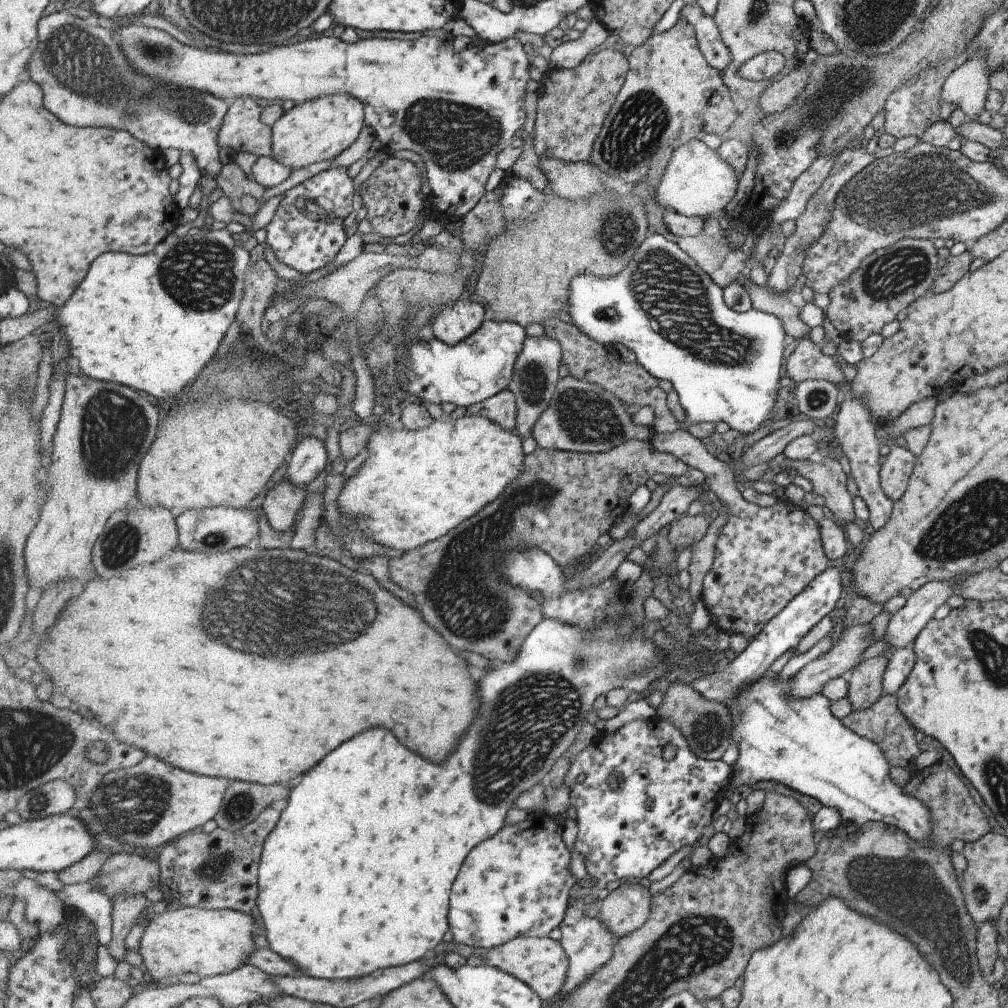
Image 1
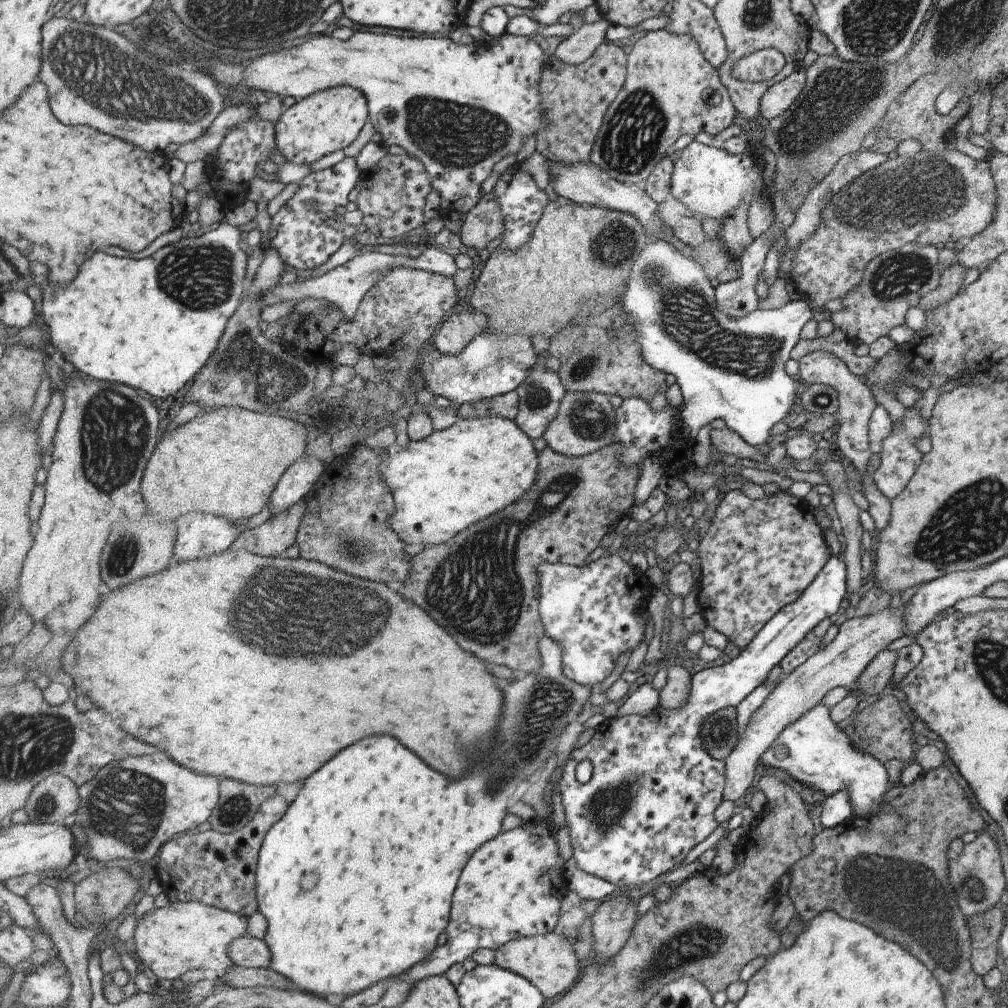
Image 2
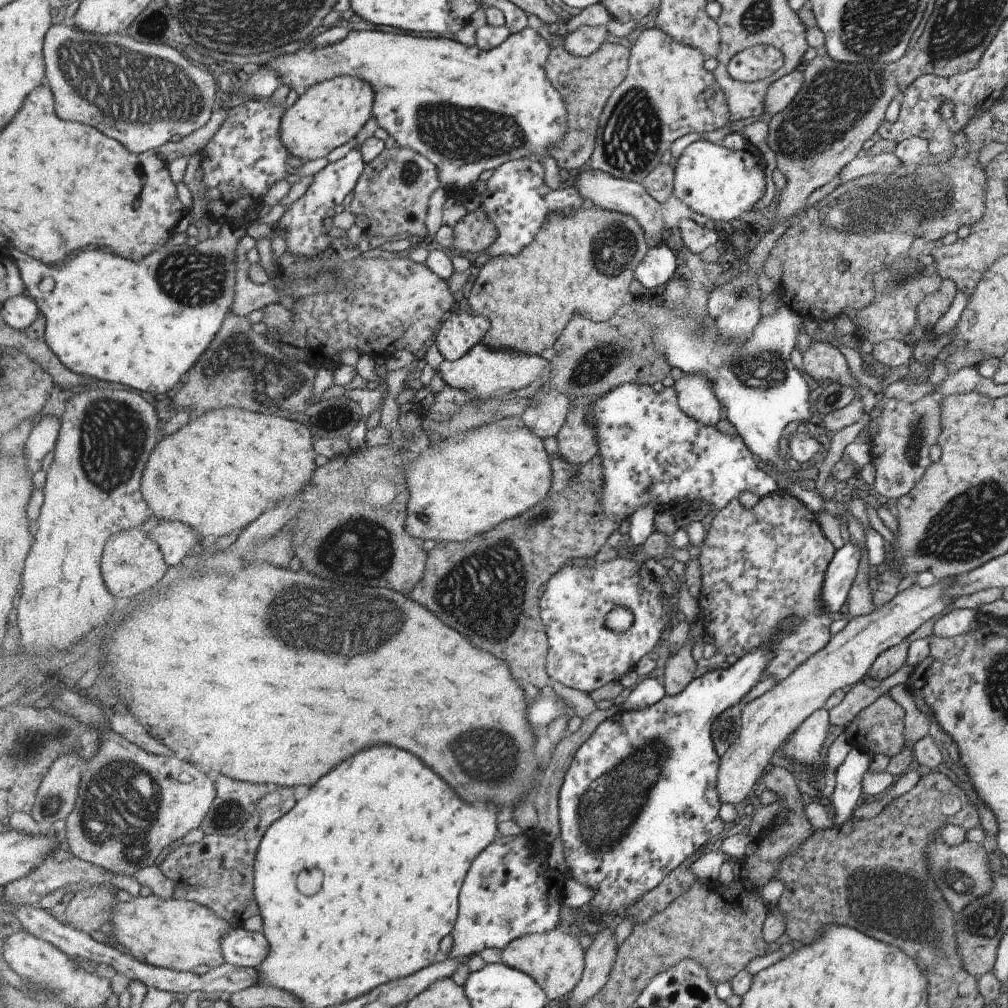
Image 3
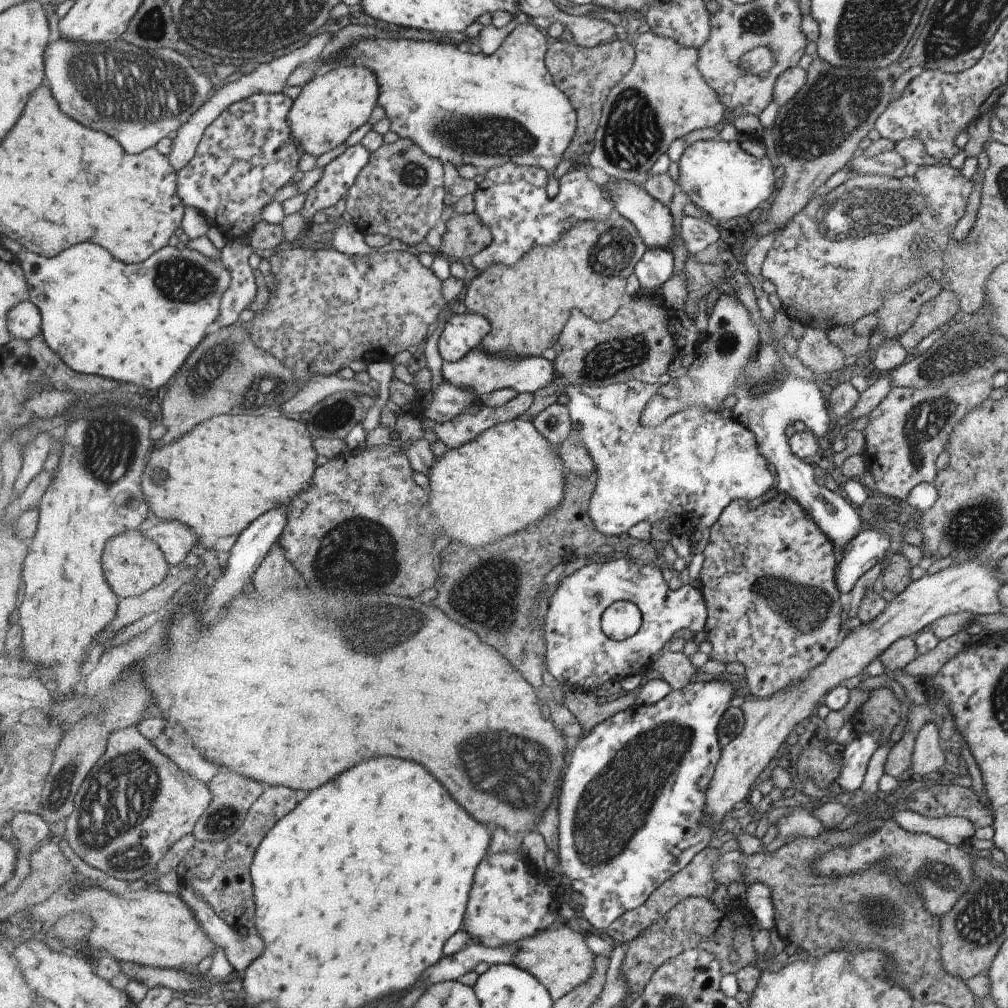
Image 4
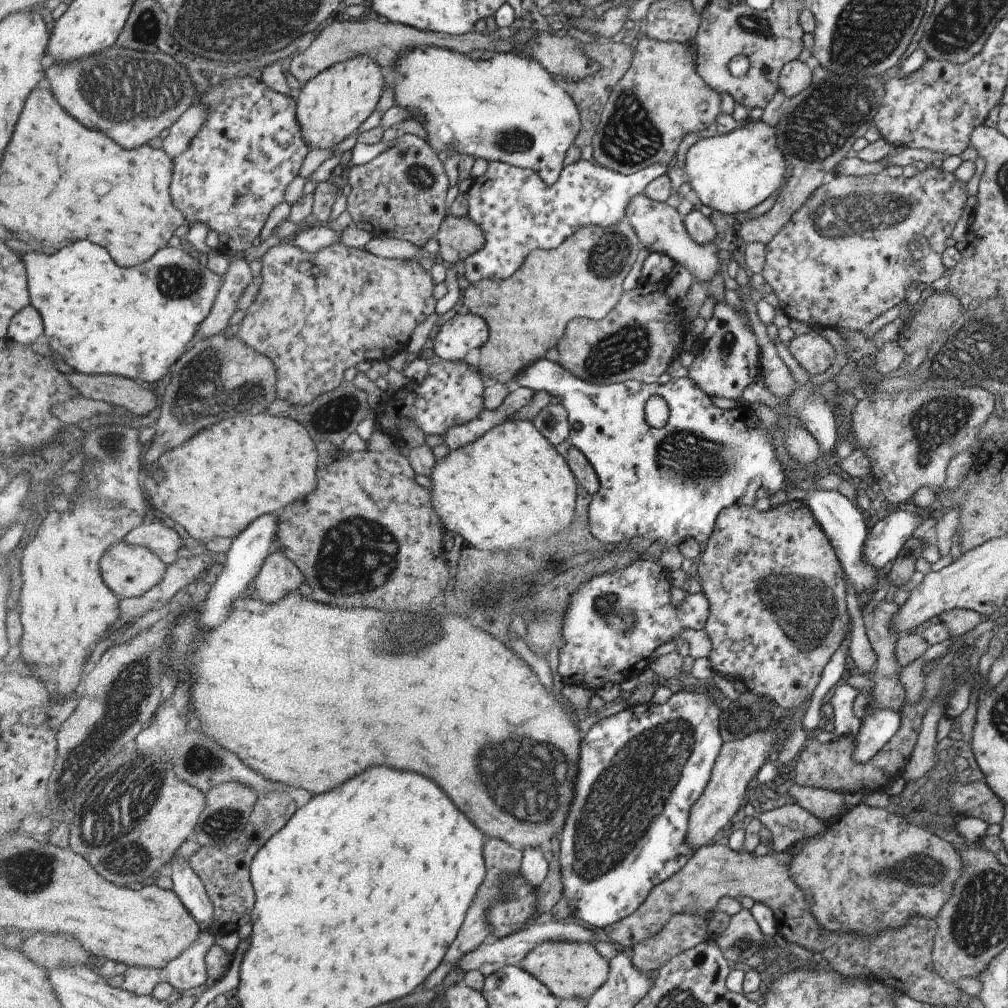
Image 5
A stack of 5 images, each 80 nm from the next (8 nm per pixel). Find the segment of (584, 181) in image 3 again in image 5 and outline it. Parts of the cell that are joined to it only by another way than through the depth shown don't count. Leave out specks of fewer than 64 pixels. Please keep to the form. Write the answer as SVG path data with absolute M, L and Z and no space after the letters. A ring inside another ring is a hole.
M643 193L635 196L635 200L631 200L630 211L627 212L627 215L627 220L638 234L642 245L647 249L671 256L671 260L675 260L675 264L686 268L691 275L695 274L698 280L709 282L710 278L713 278L717 271L719 272L717 246L714 242L709 242L709 244L697 242L685 226L685 216L677 212L674 203L655 202Z

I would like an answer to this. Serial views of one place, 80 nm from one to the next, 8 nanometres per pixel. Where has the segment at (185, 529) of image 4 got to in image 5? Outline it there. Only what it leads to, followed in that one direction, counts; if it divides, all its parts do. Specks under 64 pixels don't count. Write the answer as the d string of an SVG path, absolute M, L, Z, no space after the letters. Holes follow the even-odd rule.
M154 520L153 524L141 524L137 526L135 530L131 530L123 542L127 544L137 544L137 546L142 546L155 552L165 564L173 565L177 563L179 558L179 550L183 548L183 538L181 534L177 532L176 528L172 523L167 520L162 520L162 522Z

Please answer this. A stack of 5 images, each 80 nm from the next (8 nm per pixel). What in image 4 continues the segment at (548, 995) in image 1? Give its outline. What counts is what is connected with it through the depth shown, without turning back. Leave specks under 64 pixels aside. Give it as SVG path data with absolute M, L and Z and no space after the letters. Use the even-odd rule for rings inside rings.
M562 922L537 935L522 939L512 963L538 977L539 982L547 987L553 1000L557 1002L594 975L596 955L587 948L586 936L573 924Z

